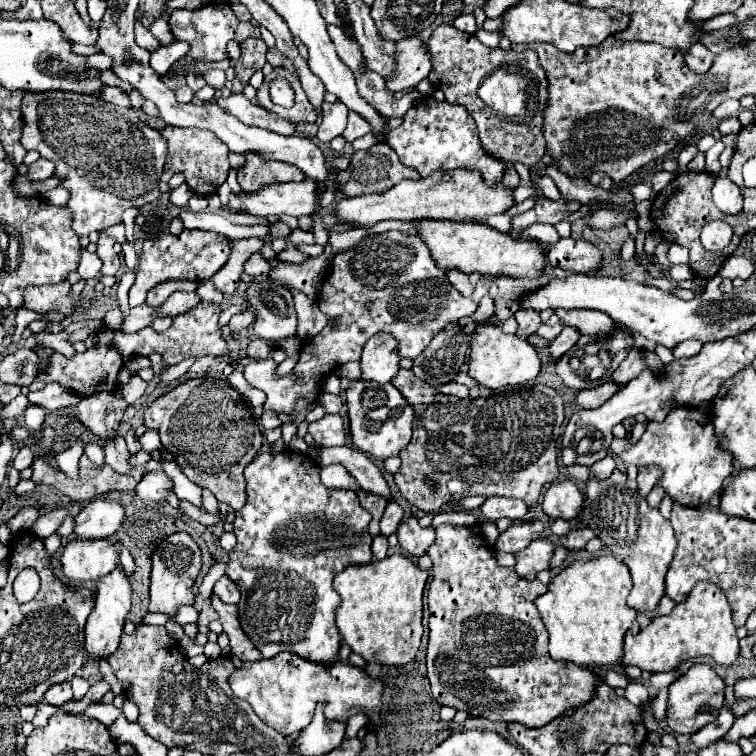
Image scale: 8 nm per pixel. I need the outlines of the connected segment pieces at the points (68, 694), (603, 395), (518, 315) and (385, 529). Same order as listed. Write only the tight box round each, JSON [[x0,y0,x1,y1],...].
[[45,682,73,706],[575,382,619,408],[515,310,541,338],[381,502,403,536]]

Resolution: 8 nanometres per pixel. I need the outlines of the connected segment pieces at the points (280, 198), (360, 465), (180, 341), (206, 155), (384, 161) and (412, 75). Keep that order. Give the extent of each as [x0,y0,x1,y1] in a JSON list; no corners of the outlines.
[[229,180,319,216],[311,446,391,502],[113,302,227,364],[159,126,231,196],[335,144,421,198],[385,36,431,92]]

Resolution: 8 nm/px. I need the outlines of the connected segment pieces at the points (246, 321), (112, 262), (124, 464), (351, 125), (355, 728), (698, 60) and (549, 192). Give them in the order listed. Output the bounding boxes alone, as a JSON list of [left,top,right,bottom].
[[229,310,255,338],[97,236,121,276],[105,436,135,474],[343,112,371,142],[345,716,367,738],[685,42,715,74],[533,176,563,201]]

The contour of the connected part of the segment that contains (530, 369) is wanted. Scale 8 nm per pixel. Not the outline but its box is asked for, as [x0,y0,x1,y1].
[469,322,541,390]

